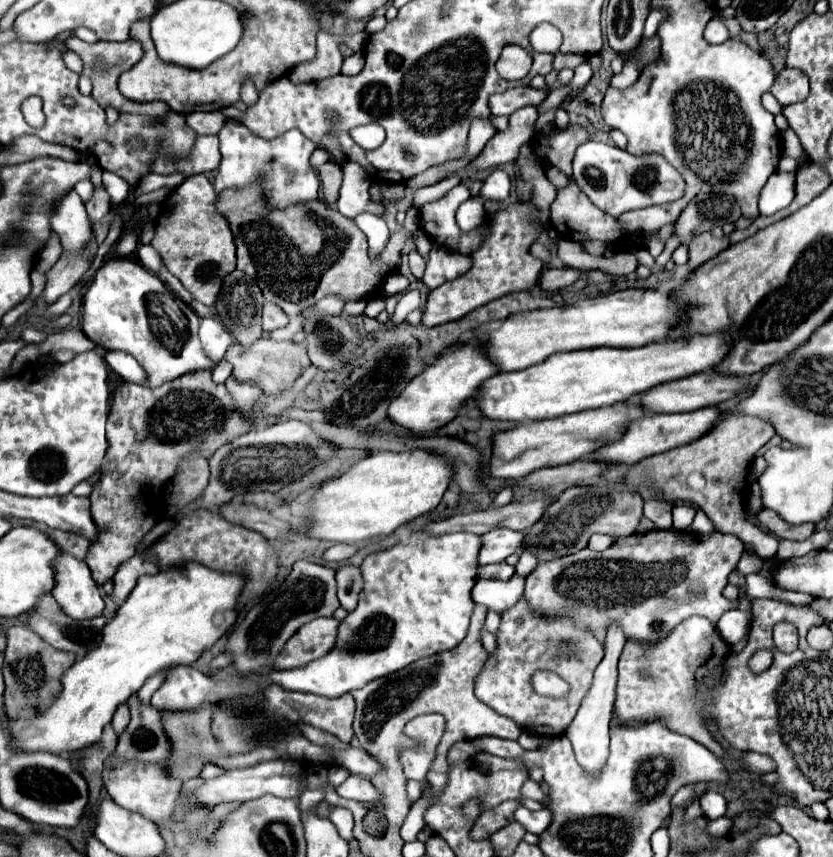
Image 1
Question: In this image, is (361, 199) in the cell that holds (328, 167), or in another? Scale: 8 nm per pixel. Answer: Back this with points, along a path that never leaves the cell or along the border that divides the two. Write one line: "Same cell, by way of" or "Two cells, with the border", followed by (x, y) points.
Two cells, with the border (335, 206), (336, 201), (339, 199), (339, 192), (342, 186), (342, 163)

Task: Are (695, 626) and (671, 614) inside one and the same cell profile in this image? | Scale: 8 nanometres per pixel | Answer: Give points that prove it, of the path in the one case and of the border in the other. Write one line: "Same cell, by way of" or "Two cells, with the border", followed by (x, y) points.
Two cells, with the border (660, 640), (669, 636), (679, 624), (682, 624), (687, 618), (691, 618), (691, 616), (702, 616), (709, 620), (711, 624), (716, 625)

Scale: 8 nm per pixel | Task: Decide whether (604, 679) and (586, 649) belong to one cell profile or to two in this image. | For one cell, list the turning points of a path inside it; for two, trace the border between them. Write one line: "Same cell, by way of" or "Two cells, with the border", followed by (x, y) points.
Two cells, with the border (564, 735), (569, 724), (577, 715), (590, 685), (593, 683), (597, 666), (603, 661), (605, 651), (602, 640)

